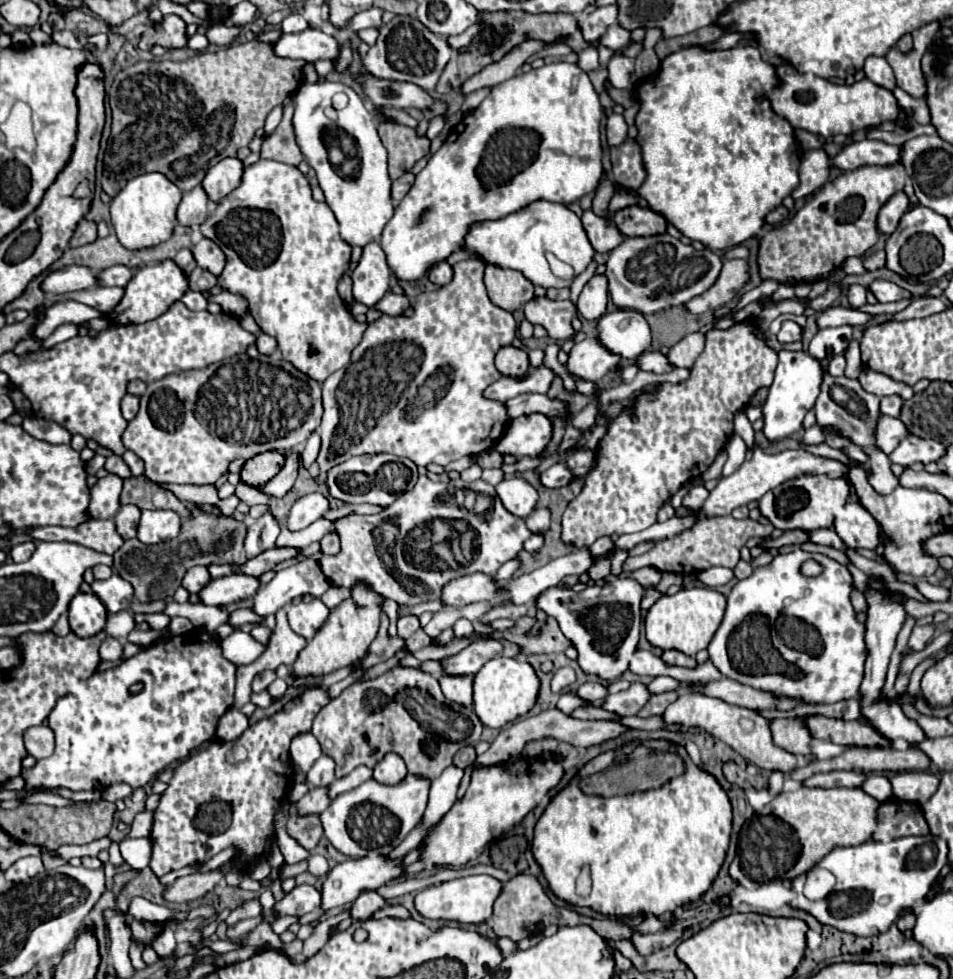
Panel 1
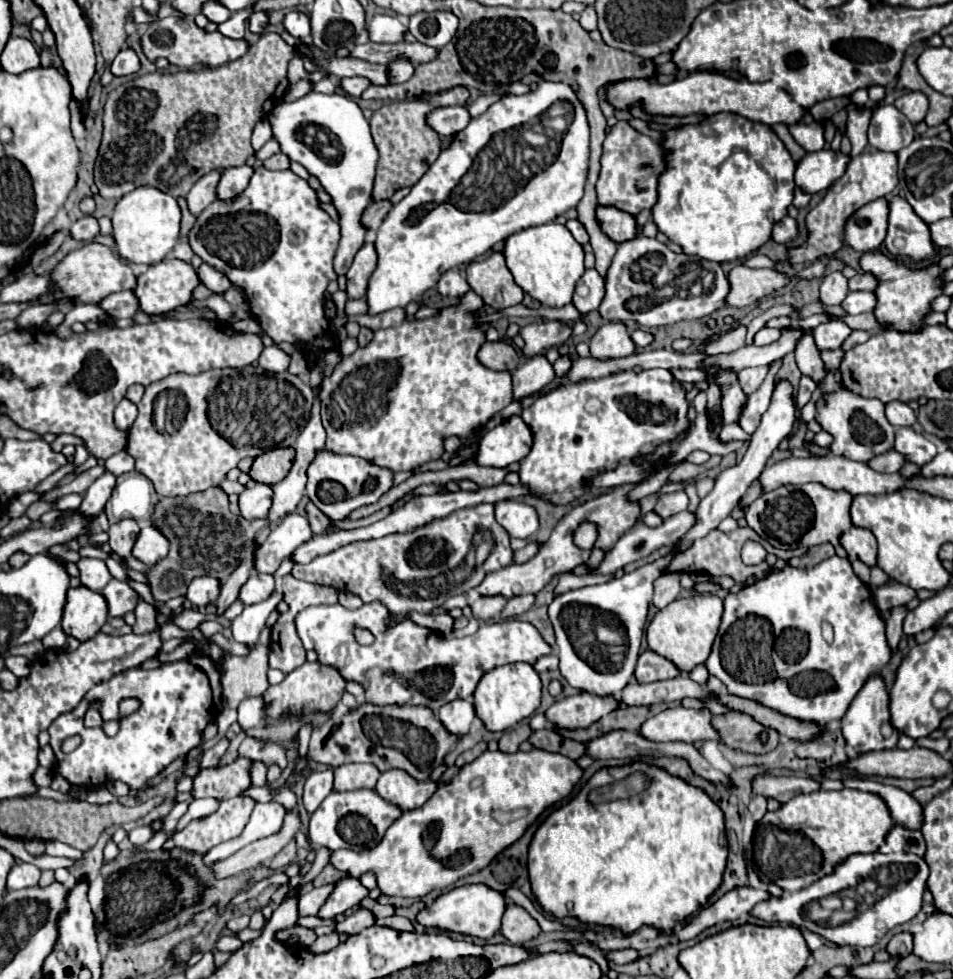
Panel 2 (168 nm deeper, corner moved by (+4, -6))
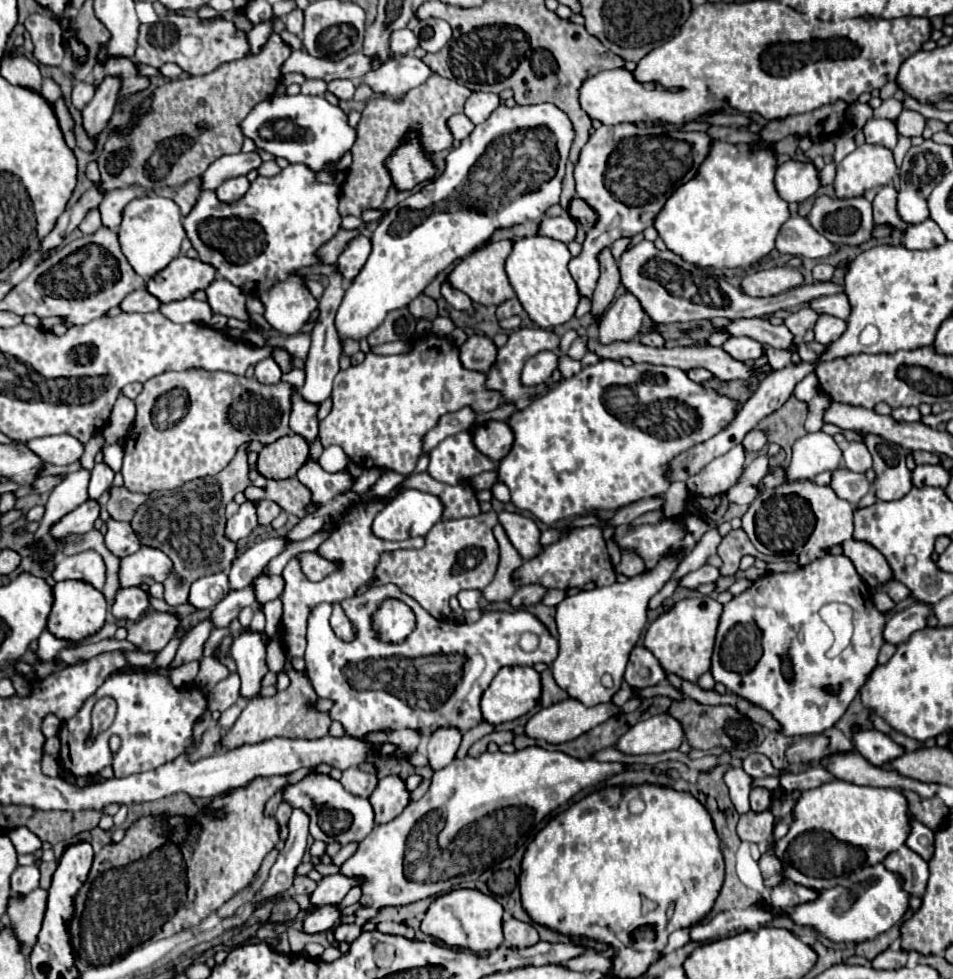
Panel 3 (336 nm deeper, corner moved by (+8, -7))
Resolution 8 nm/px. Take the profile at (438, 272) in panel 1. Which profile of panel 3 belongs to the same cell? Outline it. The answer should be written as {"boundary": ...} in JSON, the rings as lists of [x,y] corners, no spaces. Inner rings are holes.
{"boundary":[[[443,281],[443,285],[441,285],[441,295],[445,297],[445,301],[449,303],[449,305],[453,305],[455,309],[459,309],[459,311],[473,311],[473,307],[471,307],[471,299],[469,299],[469,295],[465,295],[463,291],[459,291],[459,289],[455,289],[449,281]]]}

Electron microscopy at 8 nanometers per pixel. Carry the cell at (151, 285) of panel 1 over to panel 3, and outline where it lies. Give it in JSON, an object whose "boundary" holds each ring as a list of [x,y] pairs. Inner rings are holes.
{"boundary":[[[177,257],[163,271],[147,281],[147,291],[161,303],[181,301],[191,297],[195,291],[205,289],[215,279],[215,269],[201,263],[199,259]]]}

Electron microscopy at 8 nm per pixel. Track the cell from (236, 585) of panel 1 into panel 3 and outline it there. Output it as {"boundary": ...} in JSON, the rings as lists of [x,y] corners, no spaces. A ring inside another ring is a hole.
{"boundary":[[[259,575],[253,581],[253,587],[255,587],[255,603],[265,605],[267,601],[273,601],[281,595],[283,581],[281,575]]]}

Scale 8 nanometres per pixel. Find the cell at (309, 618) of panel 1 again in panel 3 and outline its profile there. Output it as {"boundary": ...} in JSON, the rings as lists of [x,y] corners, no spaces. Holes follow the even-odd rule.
{"boundary":[[[391,583],[361,591],[361,595],[345,599],[341,607],[357,627],[357,639],[353,643],[343,643],[329,625],[333,607],[321,603],[311,609],[307,619],[305,663],[317,695],[329,697],[335,703],[329,715],[335,721],[341,721],[345,733],[353,737],[379,729],[403,727],[417,729],[423,737],[429,737],[441,725],[457,725],[461,731],[467,731],[483,721],[479,699],[501,667],[535,665],[539,661],[551,665],[557,657],[557,639],[551,637],[549,631],[525,609],[491,611],[481,615],[473,625],[453,623],[449,619],[437,621],[415,599],[401,593]],[[385,599],[403,601],[417,617],[413,633],[403,643],[393,645],[383,641],[373,627],[373,615],[381,609]],[[475,655],[483,657],[485,669],[473,681],[469,691],[461,691],[459,683],[463,681],[463,665]]]}

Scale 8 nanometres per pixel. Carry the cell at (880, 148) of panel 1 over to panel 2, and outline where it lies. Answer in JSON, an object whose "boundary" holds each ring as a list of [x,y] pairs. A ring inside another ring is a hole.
{"boundary":[[[833,150],[809,152],[797,162],[795,186],[805,194],[817,194],[827,190],[835,180],[839,180],[847,168],[849,156]]]}

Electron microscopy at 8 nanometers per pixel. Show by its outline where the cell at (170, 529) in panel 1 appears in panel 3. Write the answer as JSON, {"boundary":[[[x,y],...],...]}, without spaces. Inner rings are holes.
{"boundary":[[[143,545],[139,551],[133,555],[121,559],[121,587],[131,587],[131,585],[151,585],[155,581],[163,583],[165,577],[169,575],[171,569],[171,559],[161,551]]]}

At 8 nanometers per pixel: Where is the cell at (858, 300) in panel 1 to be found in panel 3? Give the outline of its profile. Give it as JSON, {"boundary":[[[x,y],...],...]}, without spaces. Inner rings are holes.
{"boundary":[[[817,265],[815,269],[813,269],[813,279],[815,281],[821,281],[821,283],[825,283],[825,281],[833,281],[833,265]]]}

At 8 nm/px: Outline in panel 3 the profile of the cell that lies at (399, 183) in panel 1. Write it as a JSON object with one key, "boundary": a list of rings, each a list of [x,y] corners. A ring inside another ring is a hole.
{"boundary":[[[365,225],[363,229],[353,229],[353,231],[341,227],[339,233],[321,247],[321,261],[333,265],[333,263],[337,261],[337,257],[343,253],[343,249],[347,247],[347,243],[349,243],[351,239],[355,239],[357,235],[363,235],[363,233],[367,233],[367,225]]]}

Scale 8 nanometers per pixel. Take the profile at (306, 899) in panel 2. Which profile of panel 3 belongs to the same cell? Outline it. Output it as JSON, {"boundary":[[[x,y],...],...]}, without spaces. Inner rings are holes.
{"boundary":[[[329,875],[329,877],[323,877],[319,883],[317,883],[317,889],[311,893],[311,905],[313,907],[323,907],[327,903],[341,903],[343,897],[347,895],[347,891],[353,887],[353,885],[359,885],[361,881],[357,879],[349,879],[345,875]]]}

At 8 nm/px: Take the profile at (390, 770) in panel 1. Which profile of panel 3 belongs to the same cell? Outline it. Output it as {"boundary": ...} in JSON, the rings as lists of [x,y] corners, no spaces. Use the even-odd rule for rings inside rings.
{"boundary":[[[387,775],[379,779],[369,801],[375,809],[377,823],[387,823],[395,819],[411,803],[411,793],[401,777]]]}

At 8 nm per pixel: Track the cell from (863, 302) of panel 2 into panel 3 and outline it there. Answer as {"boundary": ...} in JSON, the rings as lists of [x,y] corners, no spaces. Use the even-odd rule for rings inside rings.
{"boundary":[[[837,293],[837,295],[829,295],[829,297],[819,297],[817,301],[811,301],[809,307],[817,313],[825,313],[825,315],[833,315],[839,317],[843,321],[849,319],[851,315],[851,305],[845,293]]]}

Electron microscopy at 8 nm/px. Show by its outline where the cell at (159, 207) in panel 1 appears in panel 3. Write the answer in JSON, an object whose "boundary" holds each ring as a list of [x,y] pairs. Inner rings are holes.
{"boundary":[[[145,195],[125,205],[123,221],[119,225],[117,235],[119,235],[121,251],[127,257],[129,265],[143,279],[149,279],[161,269],[165,269],[179,255],[181,241],[185,239],[185,229],[181,225],[181,213],[175,201],[157,195]]]}

